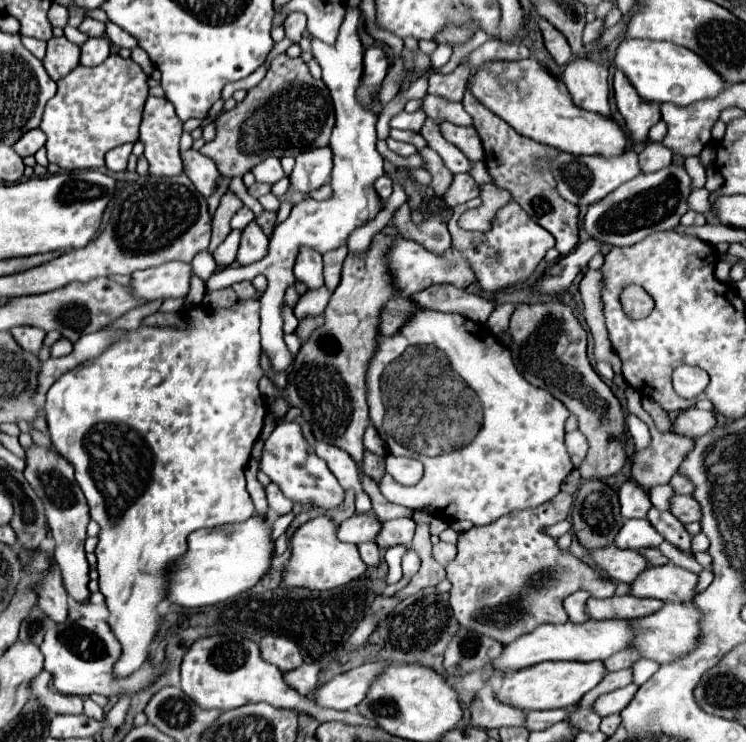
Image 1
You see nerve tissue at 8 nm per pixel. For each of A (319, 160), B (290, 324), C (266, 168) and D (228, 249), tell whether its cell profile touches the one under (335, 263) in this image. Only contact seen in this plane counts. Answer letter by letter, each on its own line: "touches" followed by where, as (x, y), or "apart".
A: apart
B: apart
C: apart
D: apart

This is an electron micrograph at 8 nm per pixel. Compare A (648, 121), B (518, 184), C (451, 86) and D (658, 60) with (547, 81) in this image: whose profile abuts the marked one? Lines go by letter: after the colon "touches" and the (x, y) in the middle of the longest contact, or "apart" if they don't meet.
A: touches (628, 138)
B: touches (509, 123)
C: touches (468, 79)
D: apart

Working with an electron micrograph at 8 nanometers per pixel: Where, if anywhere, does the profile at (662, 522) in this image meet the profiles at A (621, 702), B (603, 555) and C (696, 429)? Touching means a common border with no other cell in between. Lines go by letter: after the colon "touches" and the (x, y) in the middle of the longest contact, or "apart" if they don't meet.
A: apart
B: apart
C: apart

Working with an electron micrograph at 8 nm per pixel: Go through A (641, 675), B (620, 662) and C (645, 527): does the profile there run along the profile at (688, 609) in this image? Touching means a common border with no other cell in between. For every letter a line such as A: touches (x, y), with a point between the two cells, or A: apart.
A: touches (652, 659)
B: touches (638, 650)
C: apart

